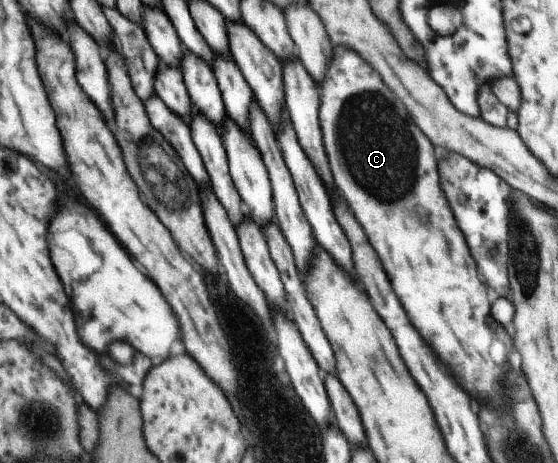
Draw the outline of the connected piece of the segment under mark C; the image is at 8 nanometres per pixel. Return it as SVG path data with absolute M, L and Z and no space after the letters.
M343 49L337 57L332 57L327 64L324 76L319 83L321 87L321 103L318 105L318 122L322 135L322 144L324 147L325 157L328 163L329 171L332 175L332 183L337 189L337 193L346 201L351 211L357 211L357 219L361 219L361 227L365 227L365 231L369 231L369 239L373 239L373 247L377 247L377 255L381 255L381 263L385 263L385 271L389 271L389 275L393 275L393 287L397 287L397 295L401 295L401 299L405 299L405 311L409 311L409 315L413 315L413 323L417 323L417 331L421 331L421 335L425 335L425 339L429 339L429 343L433 343L433 347L437 347L437 351L441 351L441 359L445 359L445 363L449 363L449 367L453 367L453 375L457 375L457 379L461 379L461 383L465 383L465 391L469 393L477 393L487 395L485 399L493 399L493 403L501 403L501 385L499 385L499 377L509 369L509 365L505 361L495 363L489 357L487 347L491 345L507 345L511 343L507 339L507 333L499 327L499 323L495 323L489 317L489 302L487 301L487 293L483 283L477 279L477 271L475 271L475 263L467 251L465 239L461 235L461 231L455 225L455 219L451 215L451 209L443 197L443 191L439 187L439 175L437 175L437 167L435 167L435 155L433 155L433 147L427 141L427 137L423 133L419 133L419 129L413 125L413 121L409 119L403 103L383 85L381 77L377 71L373 71L355 51L351 49Z

